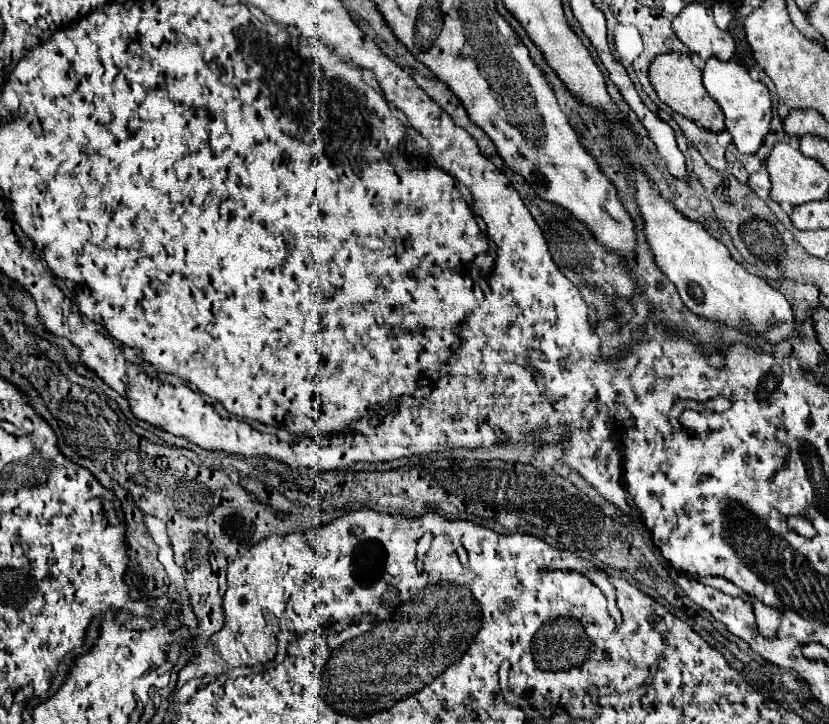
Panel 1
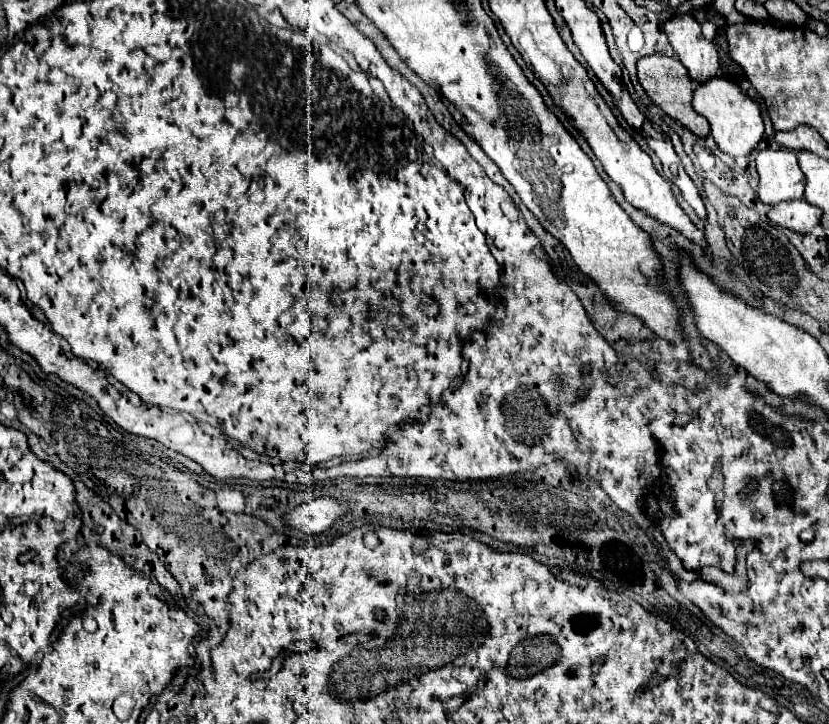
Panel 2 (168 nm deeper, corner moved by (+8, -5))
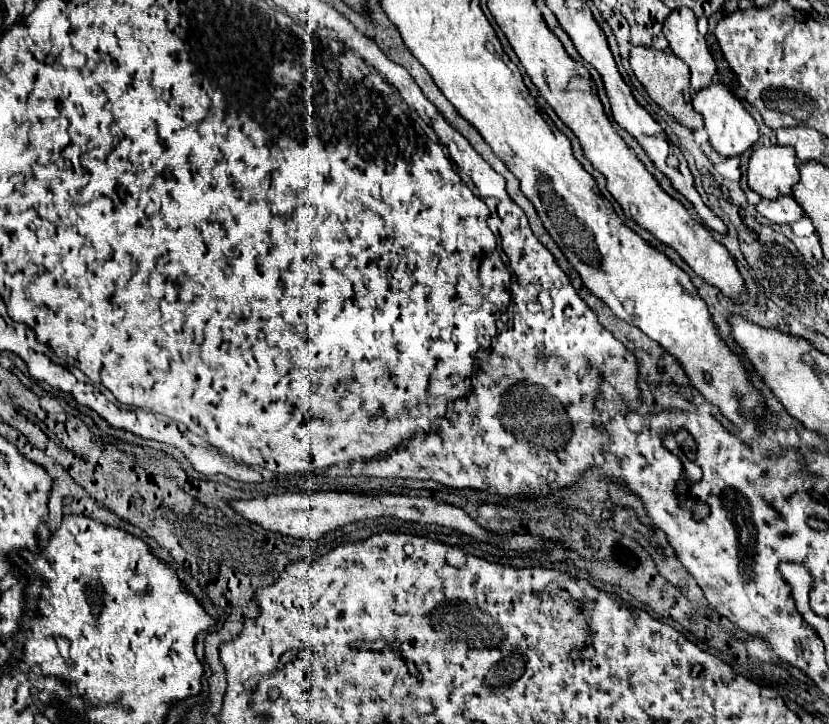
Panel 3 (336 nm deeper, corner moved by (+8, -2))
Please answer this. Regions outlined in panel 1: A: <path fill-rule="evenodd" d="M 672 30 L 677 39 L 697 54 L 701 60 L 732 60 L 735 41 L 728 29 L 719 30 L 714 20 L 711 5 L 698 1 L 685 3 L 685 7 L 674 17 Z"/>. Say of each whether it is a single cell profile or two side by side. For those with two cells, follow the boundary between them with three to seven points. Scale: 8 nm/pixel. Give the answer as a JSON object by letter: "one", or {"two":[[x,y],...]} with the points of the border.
{"A":"one"}

